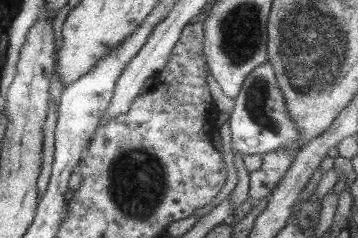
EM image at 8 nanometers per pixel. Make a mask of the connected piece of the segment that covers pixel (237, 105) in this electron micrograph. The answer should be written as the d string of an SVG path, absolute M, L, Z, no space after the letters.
M268 62L252 68L247 78L243 80L239 94L234 99L232 111L228 116L230 130L230 150L233 154L244 158L251 154L263 155L279 149L284 143L298 141L298 130L294 120L286 112L284 98L280 94L280 86L276 84L276 76Z

